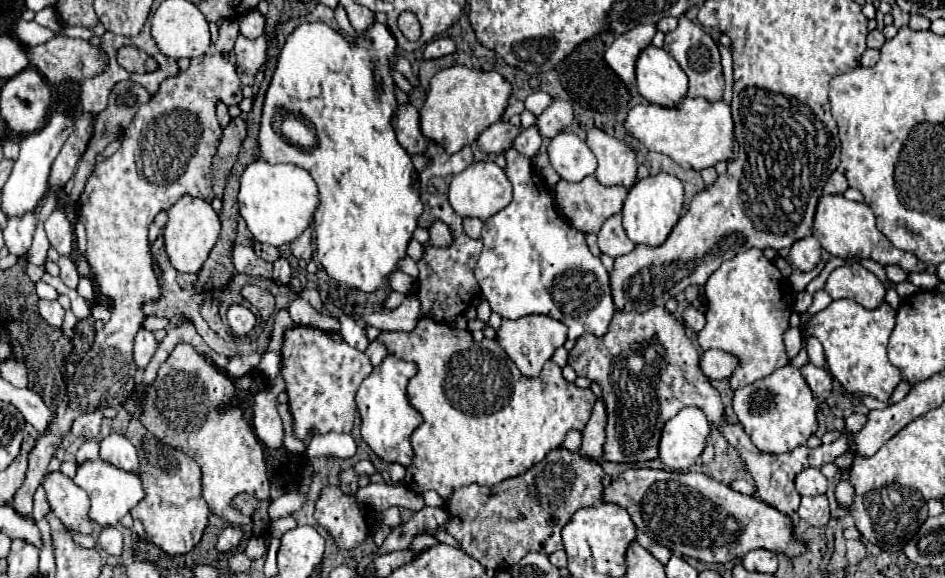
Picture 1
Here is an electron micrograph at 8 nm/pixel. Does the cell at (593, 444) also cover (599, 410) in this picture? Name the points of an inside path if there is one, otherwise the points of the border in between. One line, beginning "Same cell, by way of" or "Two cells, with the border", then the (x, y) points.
Same cell, by way of (598, 428)

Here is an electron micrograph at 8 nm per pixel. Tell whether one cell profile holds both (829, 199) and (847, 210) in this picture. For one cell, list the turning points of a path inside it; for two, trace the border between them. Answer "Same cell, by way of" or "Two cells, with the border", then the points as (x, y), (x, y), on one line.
Same cell, by way of (836, 207)

